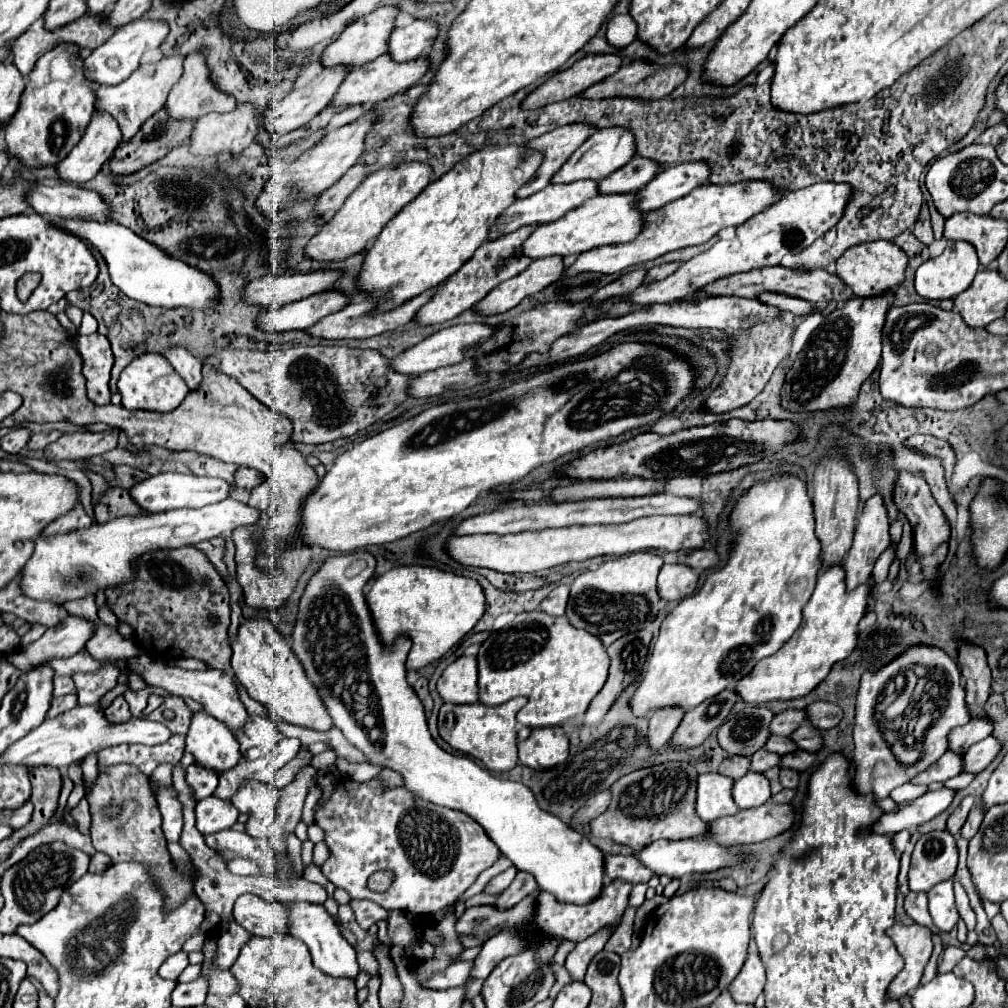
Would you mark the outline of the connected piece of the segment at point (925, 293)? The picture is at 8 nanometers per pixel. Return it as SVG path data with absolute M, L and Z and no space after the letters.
M947 243L945 251L939 257L933 257L925 261L917 273L915 273L915 289L917 293L927 301L943 301L943 299L955 299L959 293L963 293L971 283L975 273L979 271L979 259L975 259L975 247L969 243Z

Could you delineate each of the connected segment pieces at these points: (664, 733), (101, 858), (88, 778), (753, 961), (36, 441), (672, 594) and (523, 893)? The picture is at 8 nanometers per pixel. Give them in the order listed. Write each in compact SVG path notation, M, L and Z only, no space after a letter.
M667 707L663 711L653 711L651 719L649 719L649 731L647 731L647 743L649 749L657 751L659 747L663 747L671 735L675 733L675 727L681 723L685 711L679 711L679 707Z
M95 853L91 857L91 865L89 865L89 871L91 873L99 873L99 871L105 871L105 867L111 865L111 859L105 855L105 853Z
M92 753L91 755L88 755L84 760L82 764L82 772L83 772L83 781L85 788L89 788L91 786L91 783L95 781L98 773L98 767L97 767L97 754Z
M749 955L743 969L739 971L739 975L733 979L733 983L729 985L729 993L737 1003L749 1003L753 1005L755 999L761 995L763 991L763 983L765 983L765 971L763 971L763 963L759 959L759 955Z
M51 431L51 433L35 433L35 435L31 435L31 439L29 439L27 447L29 447L31 451L37 451L37 449L45 449L49 443L57 441L61 435L63 435L61 431Z
M685 563L663 565L659 571L657 589L665 601L681 601L695 591L699 583L699 573L687 567Z
M517 873L517 877L515 877L515 881L499 895L499 899L497 899L497 903L495 903L495 909L499 909L499 911L505 911L505 909L511 909L511 907L515 907L523 897L527 897L527 895L531 895L531 891L535 891L535 887L537 887L537 883L535 883L535 879L533 879L533 875L529 875L529 873Z

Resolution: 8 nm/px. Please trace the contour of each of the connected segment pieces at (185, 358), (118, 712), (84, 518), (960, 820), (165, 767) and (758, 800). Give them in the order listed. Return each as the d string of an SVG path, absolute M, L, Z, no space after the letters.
M171 347L171 349L167 351L165 359L171 363L171 367L173 367L173 369L177 371L177 375L187 383L187 387L189 387L191 391L199 389L201 379L203 379L203 375L201 375L201 361L199 361L199 359L191 357L189 351L183 349L183 347Z
M118 696L105 711L105 715L111 723L124 723L132 718L129 711L128 704L124 700L123 696Z
M79 503L75 509L71 509L69 513L57 517L53 523L49 523L49 527L43 529L45 535L53 535L53 533L67 533L73 529L81 529L81 527L89 527L93 523L93 519L85 513L83 505Z
M965 797L961 803L959 803L959 807L951 813L951 817L949 817L949 821L947 821L947 831L951 833L951 835L957 835L959 831L961 831L961 827L963 827L963 823L965 823L965 819L967 819L967 815L969 815L969 811L971 811L971 807L975 805L975 797Z
M171 763L159 765L159 767L153 771L153 775L149 777L151 787L155 787L155 785L171 785L171 771L173 771L173 765L171 765Z
M749 771L739 781L735 781L733 799L739 805L739 809L749 809L749 807L763 805L765 801L771 799L771 789L769 789L767 777L763 773Z

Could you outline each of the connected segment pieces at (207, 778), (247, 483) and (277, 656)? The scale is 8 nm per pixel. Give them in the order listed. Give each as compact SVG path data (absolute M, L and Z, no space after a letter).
M195 763L187 767L185 781L187 781L195 801L201 801L201 799L213 795L215 787L217 787L217 775L211 775L211 771L199 771L199 767L195 767Z
M239 467L235 471L235 485L237 487L245 487L252 490L263 482L263 475L255 469L247 469L247 467Z
M269 619L243 621L235 641L231 643L231 649L231 669L237 681L247 689L249 697L259 701L271 715L291 725L307 727L313 731L329 731L333 727L319 691L305 675L305 669L291 651L289 641L279 635Z

